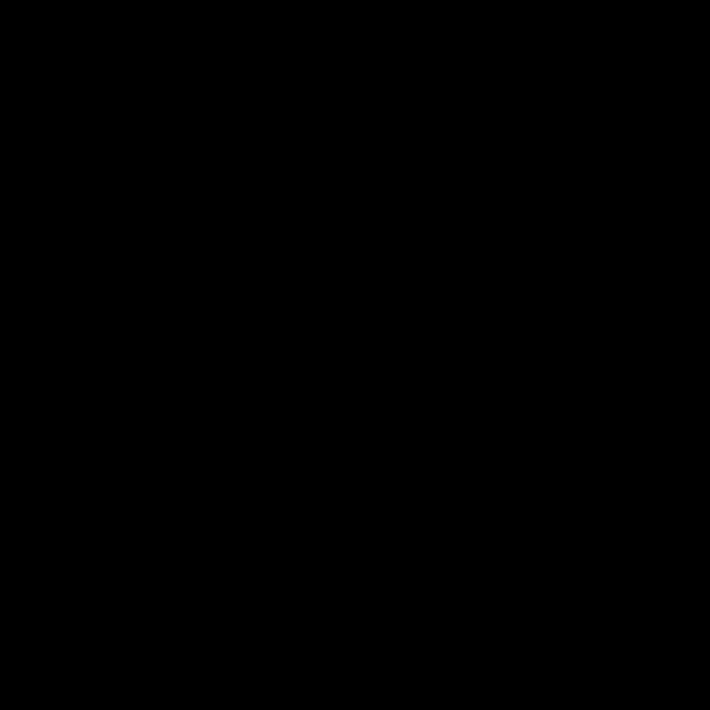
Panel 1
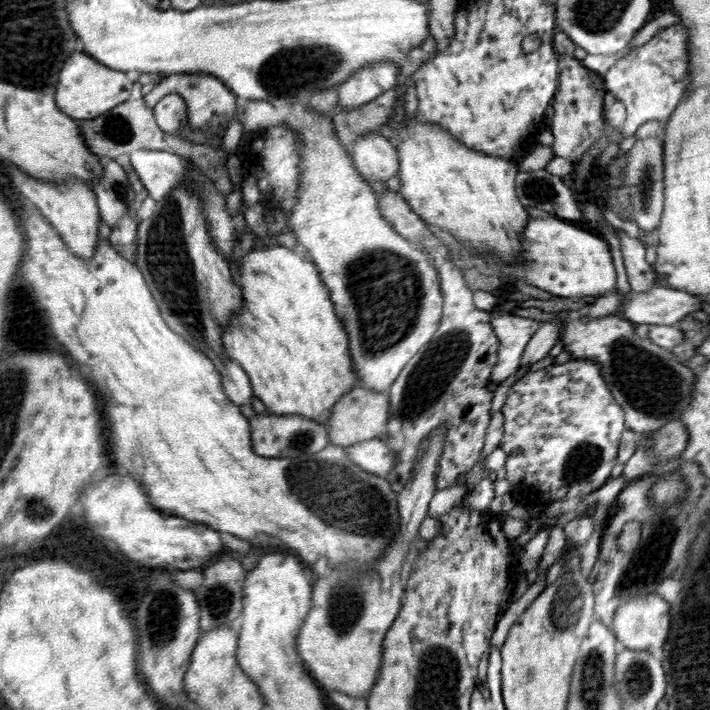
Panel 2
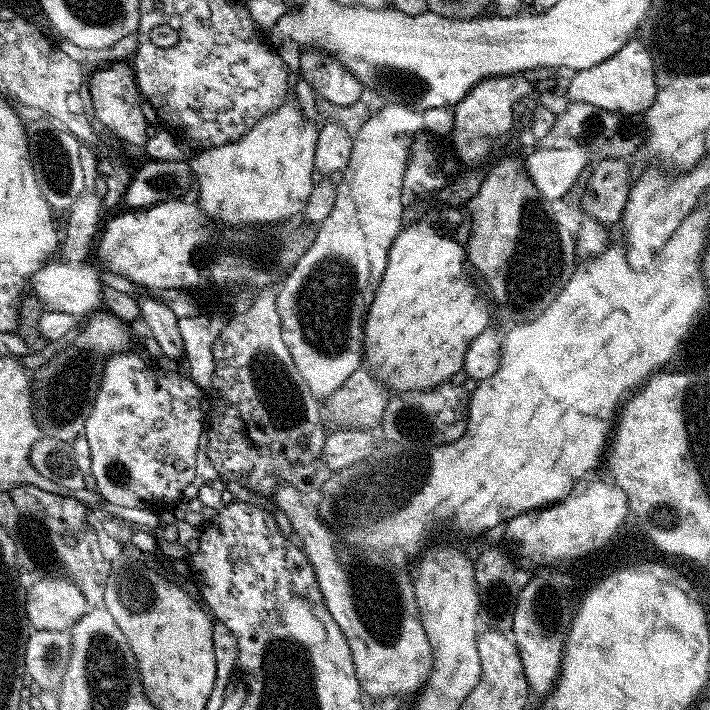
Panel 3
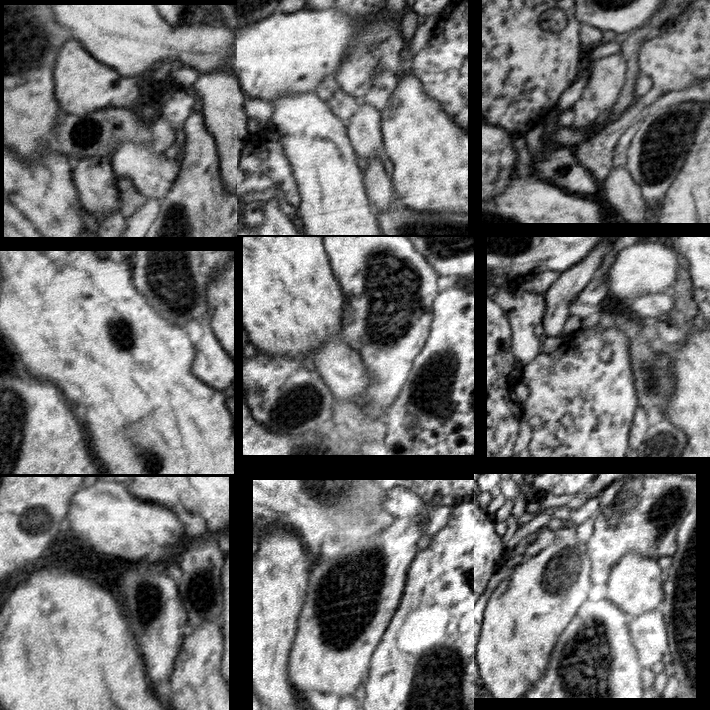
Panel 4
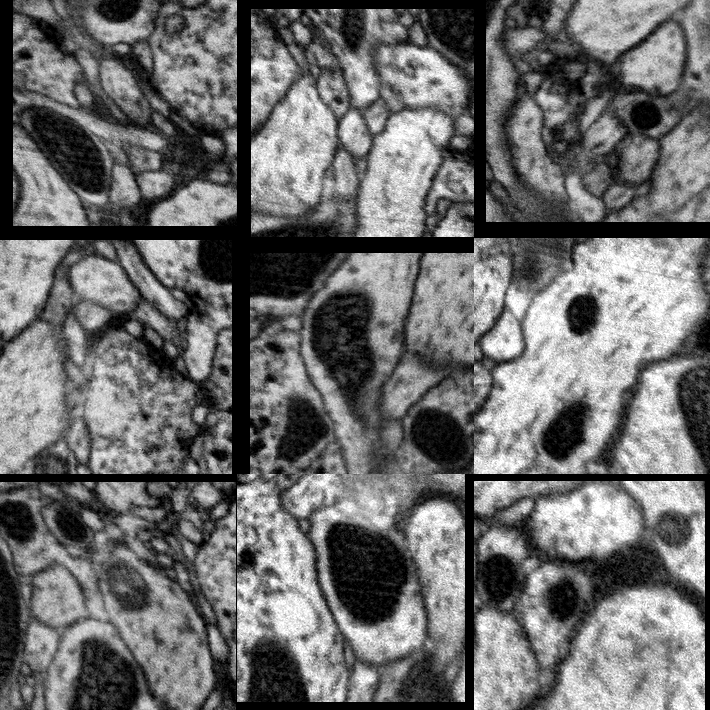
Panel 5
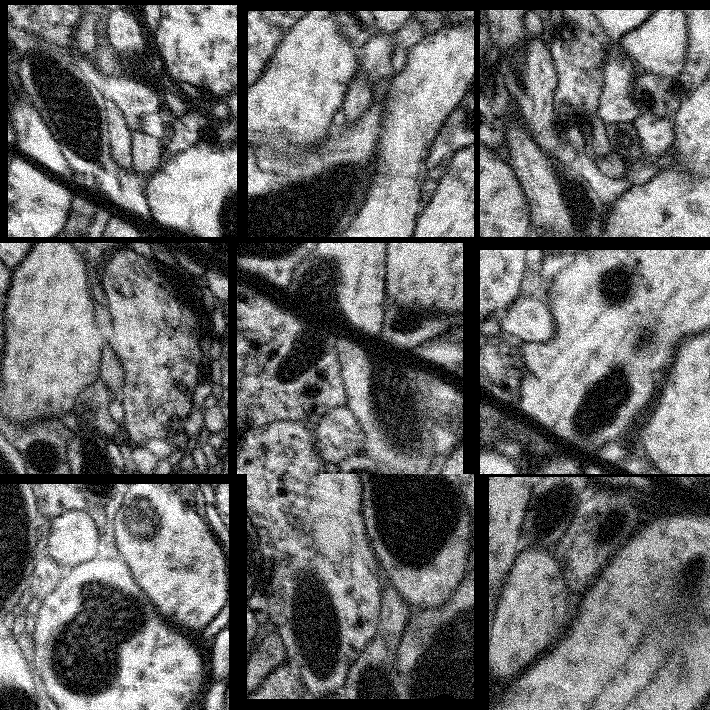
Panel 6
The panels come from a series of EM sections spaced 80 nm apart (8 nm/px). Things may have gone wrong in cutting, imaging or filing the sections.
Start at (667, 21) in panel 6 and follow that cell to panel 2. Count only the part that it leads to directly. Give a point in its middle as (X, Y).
(86, 90)

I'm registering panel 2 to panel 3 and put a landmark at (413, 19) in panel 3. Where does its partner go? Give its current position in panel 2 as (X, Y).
(279, 4)

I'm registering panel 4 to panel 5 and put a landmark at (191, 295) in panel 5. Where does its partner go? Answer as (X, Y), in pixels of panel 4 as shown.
(534, 274)

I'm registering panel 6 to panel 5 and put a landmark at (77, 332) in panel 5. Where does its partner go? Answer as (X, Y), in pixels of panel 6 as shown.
(84, 256)

